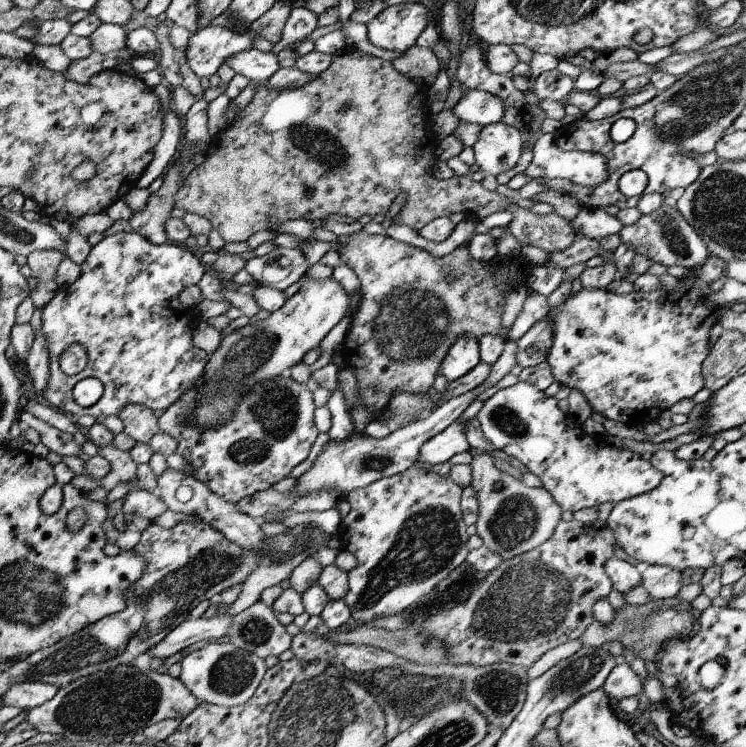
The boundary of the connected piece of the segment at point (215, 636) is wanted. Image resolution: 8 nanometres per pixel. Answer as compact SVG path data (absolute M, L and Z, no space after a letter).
M217 614L210 619L192 619L179 624L168 636L165 636L158 644L148 649L144 654L139 654L130 662L134 667L142 671L150 669L152 657L166 659L176 652L182 652L190 644L199 640L218 641L230 628L231 618Z

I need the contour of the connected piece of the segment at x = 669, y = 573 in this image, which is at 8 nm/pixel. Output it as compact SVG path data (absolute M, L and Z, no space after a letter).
M647 565L641 570L641 584L653 599L676 597L683 585L681 571L664 565Z

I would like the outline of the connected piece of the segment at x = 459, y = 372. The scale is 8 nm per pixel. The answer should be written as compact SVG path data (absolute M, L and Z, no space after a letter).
M475 336L458 337L448 349L440 365L440 374L448 381L456 381L481 361L478 339Z

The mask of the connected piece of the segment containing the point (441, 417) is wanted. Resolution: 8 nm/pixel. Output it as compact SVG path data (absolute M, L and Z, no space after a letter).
M506 339L505 347L504 350L502 351L502 354L500 355L500 358L491 366L491 371L490 374L486 377L486 380L481 384L478 385L477 387L474 387L473 390L470 390L470 392L465 392L463 395L457 396L457 397L452 397L450 400L447 400L446 402L443 402L439 407L436 407L430 414L428 414L424 418L420 418L414 422L409 422L405 427L400 427L399 429L392 430L388 436L382 438L382 439L376 439L373 438L370 435L365 434L364 432L360 433L359 431L356 431L354 428L354 431L352 431L349 434L349 437L347 439L341 440L341 441L335 441L330 439L326 445L324 446L323 450L316 456L316 459L314 460L313 466L308 470L307 472L304 472L300 477L296 479L296 487L292 489L291 492L292 495L297 495L298 497L310 494L311 492L316 492L316 491L329 491L330 489L338 489L341 490L344 494L350 494L353 490L368 486L370 483L376 482L377 480L380 480L381 478L384 477L391 477L392 475L404 472L405 470L408 470L408 468L414 466L414 462L417 460L418 456L418 451L420 450L420 447L424 444L424 441L427 441L429 438L432 438L433 436L436 436L439 432L442 432L444 429L447 429L454 421L458 420L459 416L476 400L477 396L480 396L484 390L488 390L488 388L492 388L492 386L496 386L506 374L508 374L516 365L516 351L517 351L517 341L511 341L509 339Z

